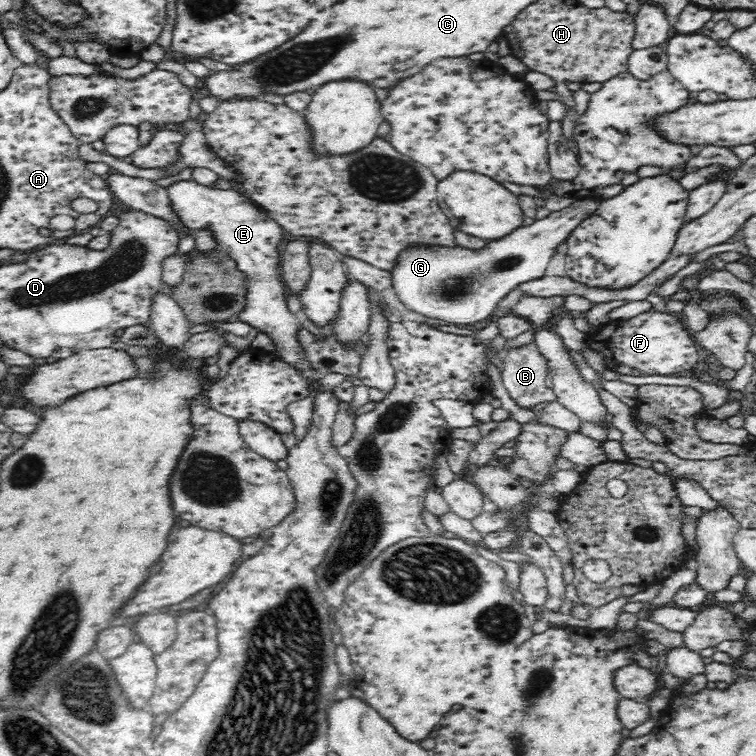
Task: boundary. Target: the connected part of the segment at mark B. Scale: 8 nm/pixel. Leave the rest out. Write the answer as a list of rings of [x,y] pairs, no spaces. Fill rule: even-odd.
[[[534,341],[520,348],[510,348],[502,355],[502,381],[518,406],[530,410],[540,402],[557,400],[553,389],[546,385],[549,374],[546,361]]]

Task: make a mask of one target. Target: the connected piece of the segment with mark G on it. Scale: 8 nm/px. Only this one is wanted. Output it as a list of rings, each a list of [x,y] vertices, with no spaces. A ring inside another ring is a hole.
[[[600,195],[575,199],[570,206],[551,212],[542,219],[536,219],[528,226],[522,225],[510,234],[498,240],[487,241],[485,247],[478,250],[456,245],[453,247],[440,245],[412,245],[404,249],[396,259],[392,268],[392,288],[394,295],[410,312],[417,313],[422,318],[438,318],[448,324],[474,324],[488,322],[496,314],[498,302],[519,284],[544,278],[550,259],[556,254],[556,247],[570,236],[571,232],[598,208],[602,202]]]

